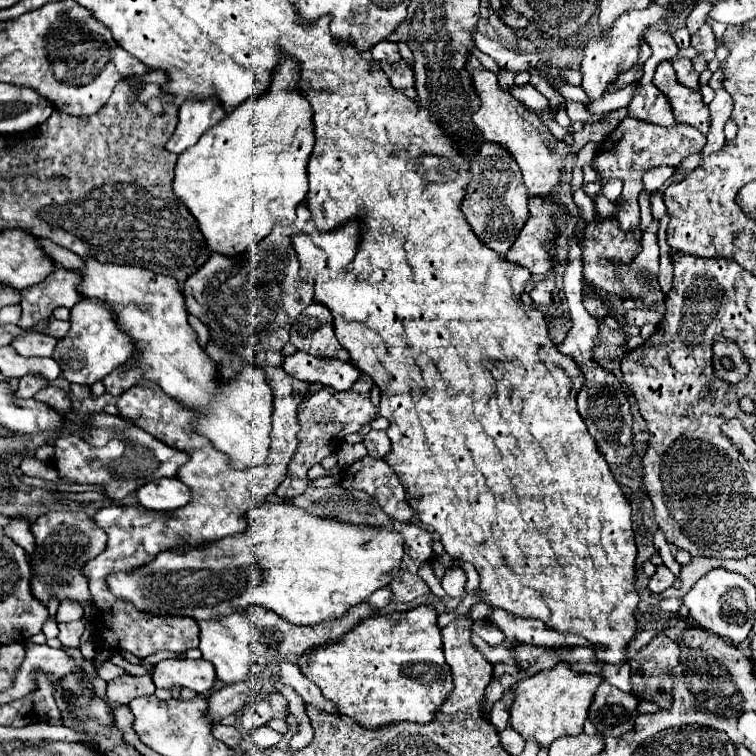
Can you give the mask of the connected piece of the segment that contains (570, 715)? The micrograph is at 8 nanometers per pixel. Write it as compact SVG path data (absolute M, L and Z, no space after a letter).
M558 663L550 671L540 671L526 677L510 687L510 691L514 691L514 701L508 709L510 725L522 735L522 739L536 739L540 749L550 747L554 739L564 735L580 735L586 723L590 697L600 683L602 677L574 673L566 663Z

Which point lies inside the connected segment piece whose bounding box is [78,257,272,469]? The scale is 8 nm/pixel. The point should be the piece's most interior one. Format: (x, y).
(235, 415)

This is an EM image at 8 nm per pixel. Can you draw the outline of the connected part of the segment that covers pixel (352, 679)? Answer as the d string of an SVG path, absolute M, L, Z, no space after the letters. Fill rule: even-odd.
M432 605L368 617L336 643L306 651L296 659L296 665L336 705L340 715L352 717L366 729L396 721L428 723L434 719L434 709L452 691Z

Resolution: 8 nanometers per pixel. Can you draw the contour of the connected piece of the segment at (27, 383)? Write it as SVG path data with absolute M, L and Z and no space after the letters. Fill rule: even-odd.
M22 377L16 389L16 397L18 399L30 399L36 391L44 389L48 385L48 381L42 381L42 377Z

